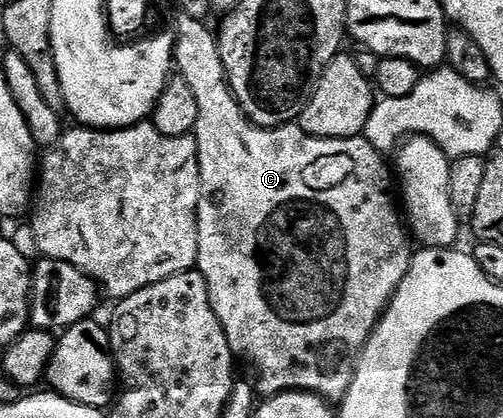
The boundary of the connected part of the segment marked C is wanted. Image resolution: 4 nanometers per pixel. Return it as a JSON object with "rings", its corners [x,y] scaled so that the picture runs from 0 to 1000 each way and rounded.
{"rings":[[[362,38],[350,41],[344,53],[348,67],[348,117],[344,122],[344,158],[350,170],[376,201],[376,211],[384,211],[384,230],[392,230],[392,297],[384,313],[384,328],[396,347],[396,419],[400,421],[400,469],[396,471],[396,622],[392,644],[402,656],[412,696],[416,699],[416,718],[423,727],[423,746],[431,746],[431,766],[439,766],[439,785],[447,794],[447,804],[455,813],[455,833],[469,859],[483,861],[493,856],[495,864],[507,866],[507,876],[515,883],[515,914],[511,911],[511,933],[517,945],[537,947],[541,943],[563,943],[571,933],[610,933],[618,943],[634,943],[640,952],[652,957],[680,957],[690,945],[694,919],[706,897],[706,871],[716,847],[722,844],[726,823],[738,811],[738,799],[746,789],[755,761],[769,744],[769,730],[777,725],[777,711],[789,699],[789,689],[797,679],[797,670],[805,670],[805,660],[817,639],[821,615],[819,572],[813,567],[811,543],[805,538],[803,524],[797,519],[795,495],[789,490],[789,474],[777,467],[777,445],[781,455],[781,407],[769,400],[771,380],[755,368],[751,359],[742,354],[742,344],[734,344],[730,333],[716,325],[710,330],[618,330],[590,297],[573,297],[569,301],[511,301],[491,289],[487,268],[475,256],[475,242],[463,230],[459,206],[451,199],[451,175],[439,153],[439,134],[435,132],[435,93],[425,69],[417,72],[412,53],[394,53],[382,43]]]}

